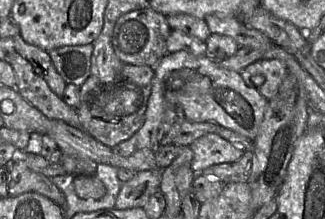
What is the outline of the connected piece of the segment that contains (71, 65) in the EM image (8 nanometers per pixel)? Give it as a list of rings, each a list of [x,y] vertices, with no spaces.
[[[93,43],[67,45],[49,51],[51,61],[66,84],[82,85],[91,75]]]

